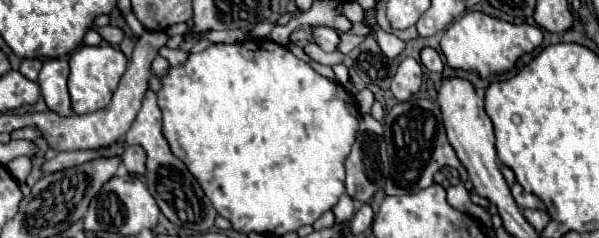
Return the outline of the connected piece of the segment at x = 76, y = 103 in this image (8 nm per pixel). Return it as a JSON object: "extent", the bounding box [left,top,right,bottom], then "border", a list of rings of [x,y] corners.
{"extent":[69,44,127,114],"border":[[[83,44],[71,54],[69,66],[71,66],[71,74],[69,74],[71,106],[73,106],[75,114],[87,114],[87,112],[103,110],[111,102],[111,96],[113,96],[123,72],[127,70],[127,58],[119,48],[115,48],[111,44],[105,44],[105,46]]]}

